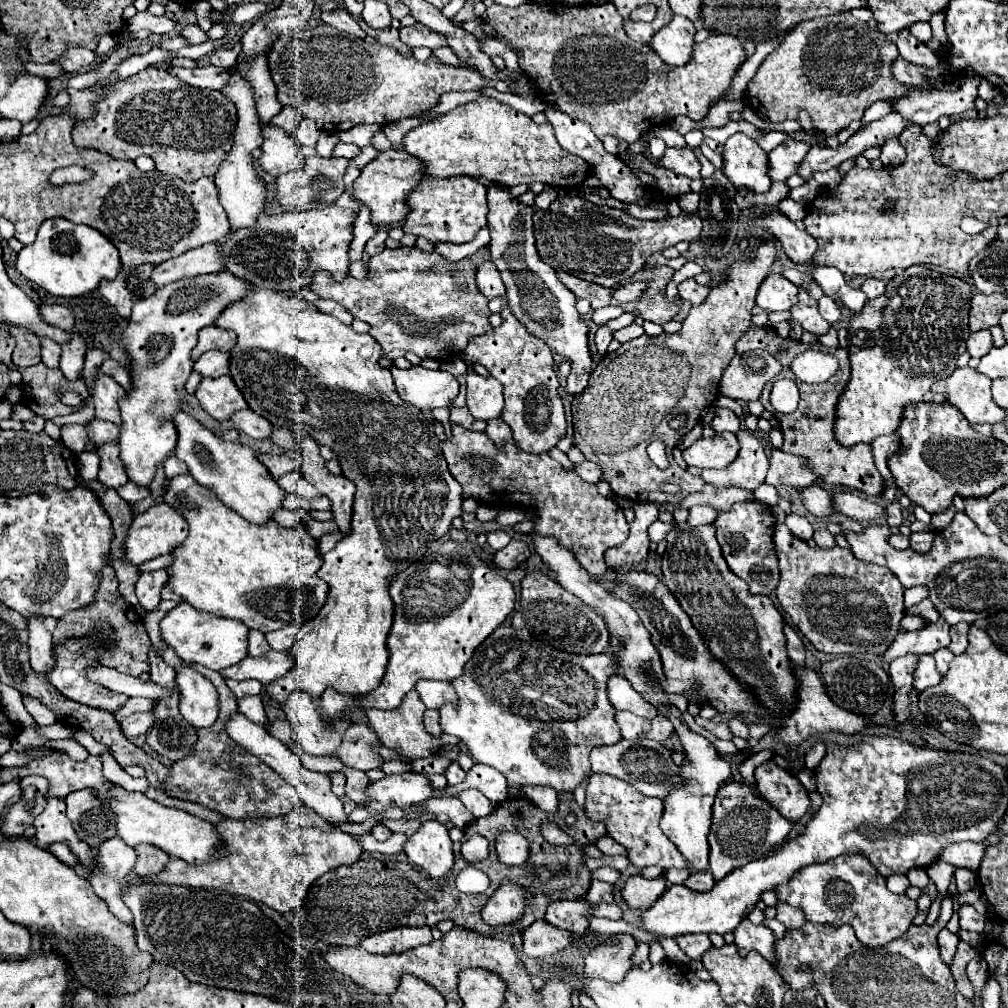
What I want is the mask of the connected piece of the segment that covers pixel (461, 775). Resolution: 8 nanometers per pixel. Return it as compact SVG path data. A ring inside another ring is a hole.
M451 762L451 766L447 768L445 776L447 776L447 782L449 782L451 786L453 786L453 784L459 784L459 782L465 780L465 772L461 770L461 766L459 766L457 762Z

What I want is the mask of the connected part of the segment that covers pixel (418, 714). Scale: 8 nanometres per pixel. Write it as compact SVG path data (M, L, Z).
M409 692L405 696L405 700L399 704L397 710L389 712L389 710L373 710L369 708L365 714L367 714L367 720L369 724L373 726L373 730L377 732L379 740L389 746L389 748L395 748L399 750L403 756L407 758L423 758L423 756L431 756L435 754L441 746L446 744L460 745L461 740L453 735L442 734L439 740L433 740L433 736L429 736L423 728L423 712L425 712L425 704L421 702L421 698L417 696L417 692Z

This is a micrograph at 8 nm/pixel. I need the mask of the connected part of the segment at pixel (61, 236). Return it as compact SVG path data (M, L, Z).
M51 218L41 224L35 242L23 246L15 268L49 294L73 298L93 292L101 280L115 280L121 270L121 258L117 248L95 228L73 224L65 218Z

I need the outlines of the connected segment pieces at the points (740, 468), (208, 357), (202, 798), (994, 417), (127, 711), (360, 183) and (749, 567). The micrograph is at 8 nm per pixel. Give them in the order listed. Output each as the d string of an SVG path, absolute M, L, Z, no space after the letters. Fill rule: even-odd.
M739 430L737 438L741 444L737 460L723 470L703 470L701 478L715 488L737 486L753 492L767 476L769 458L765 456L763 444L753 436L753 432Z
M209 350L199 356L199 360L193 364L193 370L201 376L211 376L211 378L225 376L229 372L229 352Z
M195 666L195 668L207 680L211 680L219 692L219 718L213 726L199 730L199 742L195 746L195 754L171 764L165 788L181 800L199 802L215 812L221 812L227 818L273 818L289 814L297 804L301 804L297 790L281 776L277 776L273 768L269 768L265 762L245 752L237 742L233 742L227 736L225 724L229 716L237 714L237 698L227 688L219 672L213 672L205 666Z
M969 366L957 368L949 378L939 380L933 392L945 394L949 404L959 408L969 424L997 424L1007 414L991 398L991 378L981 376Z
M129 698L127 704L119 712L115 712L115 718L121 720L121 718L131 716L135 712L149 712L149 710L153 710L153 706L155 706L155 702L149 698Z
M385 150L375 156L363 170L361 176L355 180L355 198L365 204L371 212L371 224L375 226L391 226L403 222L407 216L407 204L405 198L407 194L421 182L423 178L423 164L415 160L413 156L405 154L405 150Z
M747 500L737 502L729 512L721 512L715 520L717 540L723 550L723 558L727 560L729 568L747 582L753 594L771 594L777 588L779 572L777 572L777 554L773 548L773 528L775 516L771 514L769 506Z

